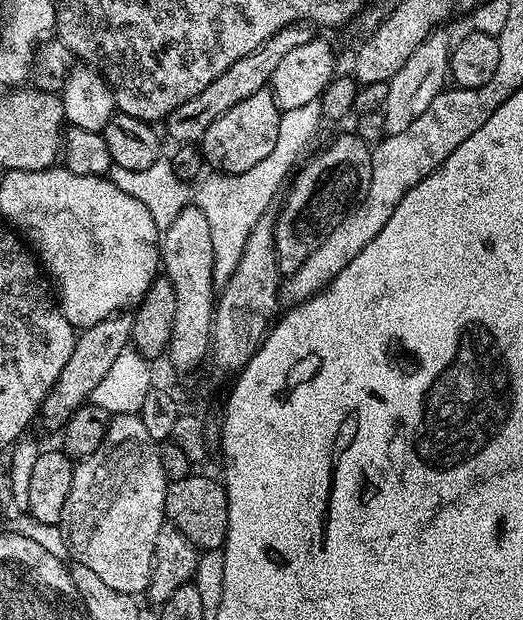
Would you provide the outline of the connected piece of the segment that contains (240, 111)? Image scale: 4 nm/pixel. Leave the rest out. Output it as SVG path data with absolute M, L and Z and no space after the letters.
M262 88L250 99L242 99L242 103L234 103L226 115L218 115L210 127L206 127L206 135L198 143L203 160L213 165L213 170L221 173L241 173L250 171L250 167L262 163L270 151L274 151L274 143L278 143L278 123L281 109L267 88Z

